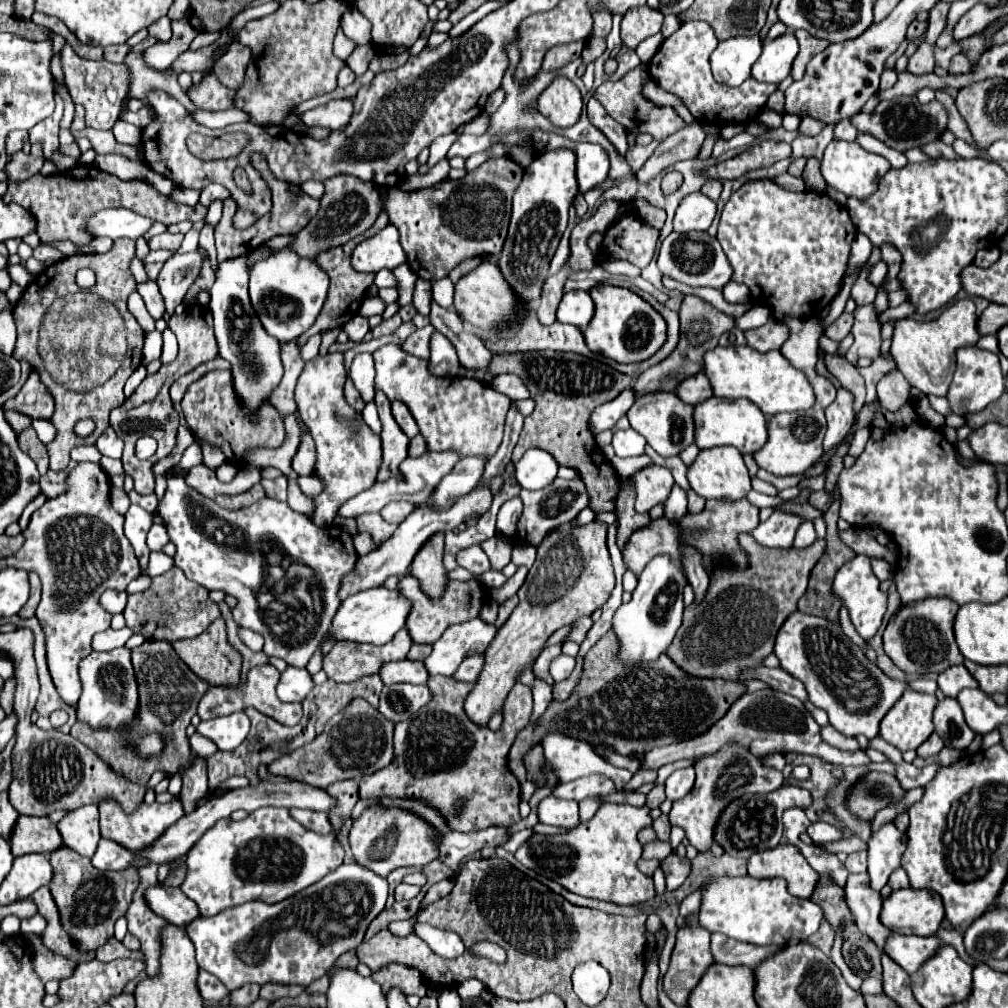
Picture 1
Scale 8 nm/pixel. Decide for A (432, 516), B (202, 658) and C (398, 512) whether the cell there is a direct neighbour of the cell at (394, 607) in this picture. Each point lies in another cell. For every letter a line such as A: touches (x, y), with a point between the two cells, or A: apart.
A: touches (362, 590)
B: apart
C: apart

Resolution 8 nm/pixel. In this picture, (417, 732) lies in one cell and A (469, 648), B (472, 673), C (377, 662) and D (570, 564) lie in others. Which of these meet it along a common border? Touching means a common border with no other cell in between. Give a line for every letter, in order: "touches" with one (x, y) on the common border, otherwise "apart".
A: touches (441, 675)
B: touches (461, 682)
C: apart
D: touches (466, 713)

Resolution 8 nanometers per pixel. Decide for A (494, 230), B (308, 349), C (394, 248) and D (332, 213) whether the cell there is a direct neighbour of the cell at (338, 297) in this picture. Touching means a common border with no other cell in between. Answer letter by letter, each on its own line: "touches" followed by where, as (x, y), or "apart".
A: touches (386, 212)
B: touches (310, 337)
C: touches (360, 242)
D: touches (354, 237)

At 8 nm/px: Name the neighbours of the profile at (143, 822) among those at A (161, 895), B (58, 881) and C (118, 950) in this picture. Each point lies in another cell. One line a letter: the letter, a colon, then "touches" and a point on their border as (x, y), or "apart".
A: apart
B: apart
C: apart

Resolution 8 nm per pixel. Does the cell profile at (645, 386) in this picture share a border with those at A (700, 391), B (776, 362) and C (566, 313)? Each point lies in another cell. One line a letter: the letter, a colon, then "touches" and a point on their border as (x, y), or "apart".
A: touches (687, 378)
B: touches (704, 355)
C: apart

